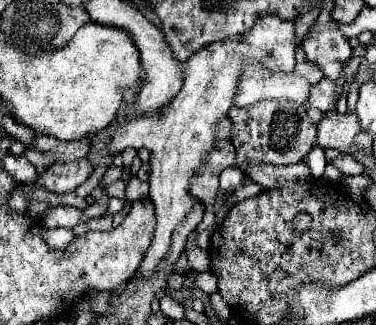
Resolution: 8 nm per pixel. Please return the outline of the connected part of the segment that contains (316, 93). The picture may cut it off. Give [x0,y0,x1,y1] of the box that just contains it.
[310,80,338,112]

